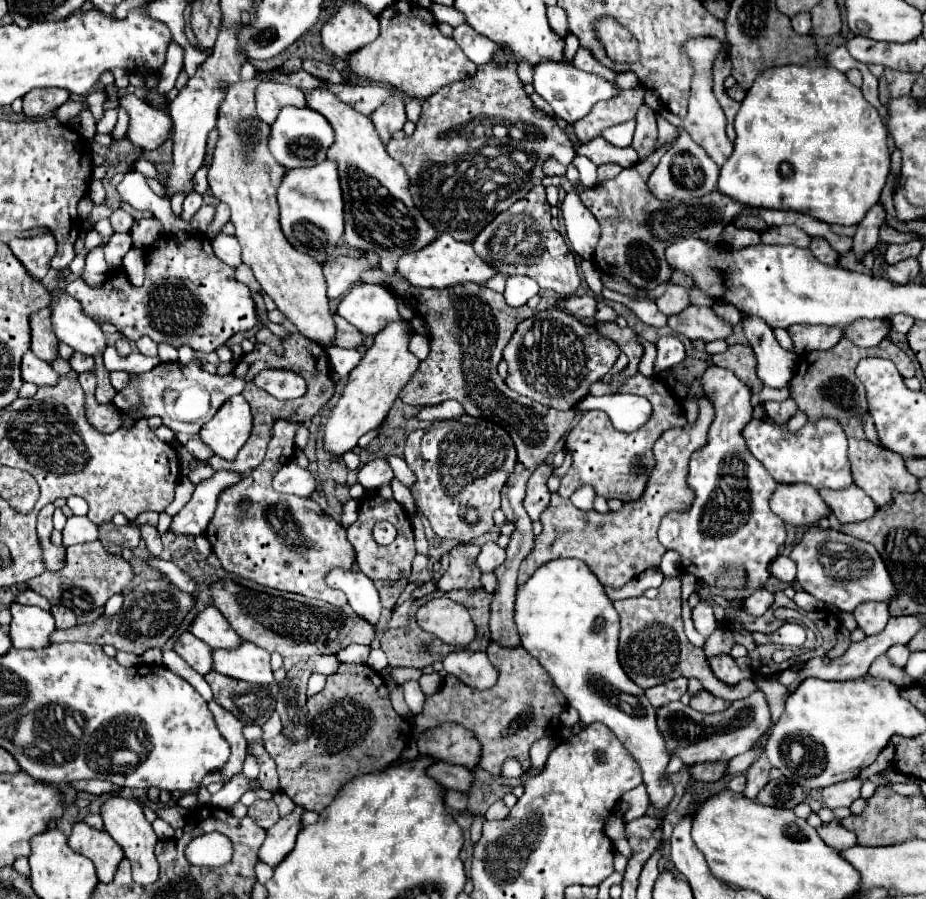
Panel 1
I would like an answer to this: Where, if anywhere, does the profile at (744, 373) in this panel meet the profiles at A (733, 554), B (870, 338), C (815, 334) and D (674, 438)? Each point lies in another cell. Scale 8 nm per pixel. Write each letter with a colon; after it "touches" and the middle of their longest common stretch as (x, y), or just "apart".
A: touches (736, 376)
B: apart
C: apart
D: apart

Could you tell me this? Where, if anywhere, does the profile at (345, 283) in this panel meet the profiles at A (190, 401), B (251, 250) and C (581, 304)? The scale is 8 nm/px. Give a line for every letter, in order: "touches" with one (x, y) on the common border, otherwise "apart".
A: apart
B: touches (324, 281)
C: apart

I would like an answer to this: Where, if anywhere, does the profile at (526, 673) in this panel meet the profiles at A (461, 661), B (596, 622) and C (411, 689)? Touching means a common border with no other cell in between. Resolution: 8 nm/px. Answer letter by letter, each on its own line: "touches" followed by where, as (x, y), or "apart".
A: touches (475, 687)
B: touches (547, 672)
C: touches (422, 707)

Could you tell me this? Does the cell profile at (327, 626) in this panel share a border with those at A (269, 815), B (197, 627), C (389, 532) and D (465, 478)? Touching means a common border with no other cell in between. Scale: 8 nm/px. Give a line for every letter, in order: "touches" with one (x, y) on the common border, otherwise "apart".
A: apart
B: touches (228, 622)
C: apart
D: apart

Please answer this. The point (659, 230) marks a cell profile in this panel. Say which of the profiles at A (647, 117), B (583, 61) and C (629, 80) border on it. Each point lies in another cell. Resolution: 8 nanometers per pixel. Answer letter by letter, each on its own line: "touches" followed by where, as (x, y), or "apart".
A: touches (649, 155)
B: apart
C: apart

